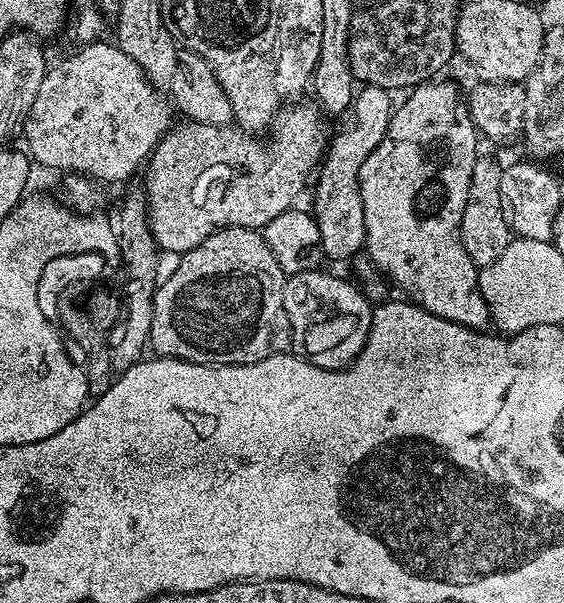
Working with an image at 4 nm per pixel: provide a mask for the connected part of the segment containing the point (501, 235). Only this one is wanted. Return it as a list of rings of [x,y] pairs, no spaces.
[[[486,157],[475,160],[473,177],[469,185],[469,197],[459,226],[459,239],[476,267],[480,269],[493,265],[493,261],[497,261],[497,257],[505,253],[505,245],[509,245],[513,238],[509,216],[501,197],[502,176],[503,167],[497,160],[486,159]]]

